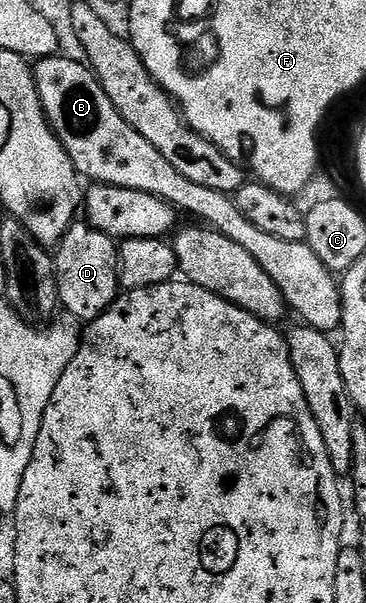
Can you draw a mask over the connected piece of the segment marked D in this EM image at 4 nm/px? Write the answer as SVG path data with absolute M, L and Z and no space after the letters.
M76 222L71 225L71 229L59 239L57 247L53 252L55 262L55 281L57 282L57 294L62 311L70 319L76 322L90 322L97 319L99 315L106 312L107 307L118 300L121 295L121 285L119 283L119 244L111 237L101 234L91 224L86 222Z

